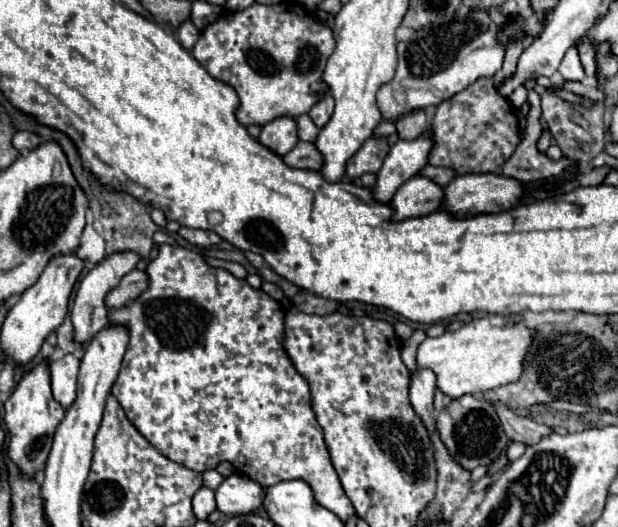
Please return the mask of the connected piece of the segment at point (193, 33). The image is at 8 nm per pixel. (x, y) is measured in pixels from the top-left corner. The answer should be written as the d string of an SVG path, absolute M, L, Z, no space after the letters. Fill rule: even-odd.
M187 20L187 22L183 22L181 26L179 26L179 30L177 30L177 34L179 34L179 42L187 48L187 50L191 50L193 48L193 44L197 42L197 38L199 38L199 30Z

